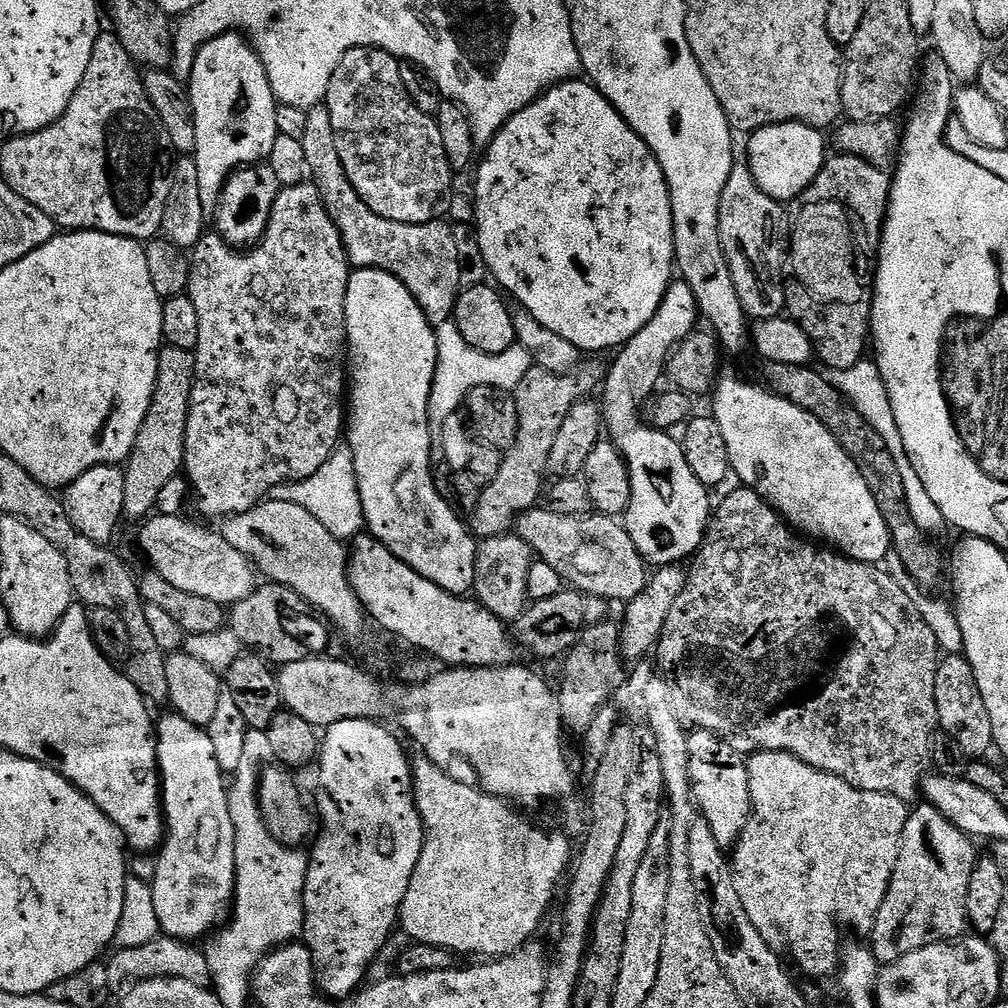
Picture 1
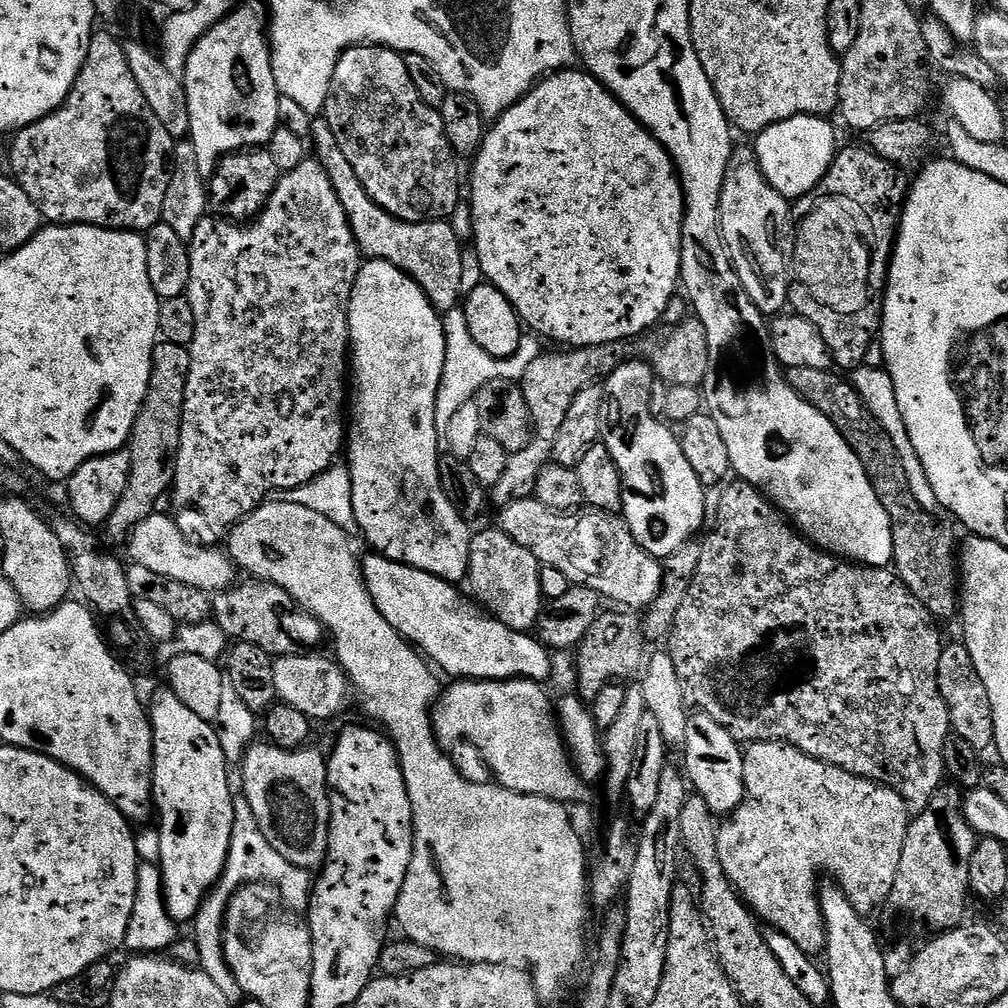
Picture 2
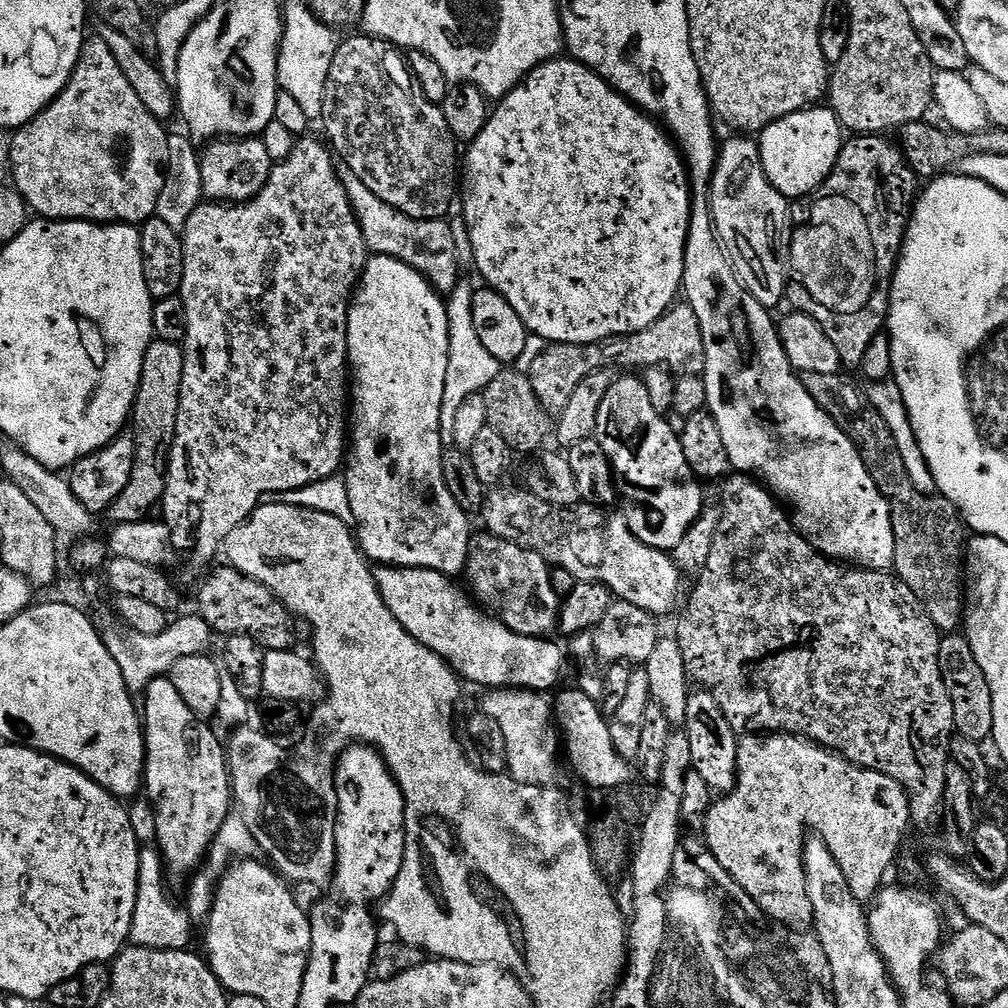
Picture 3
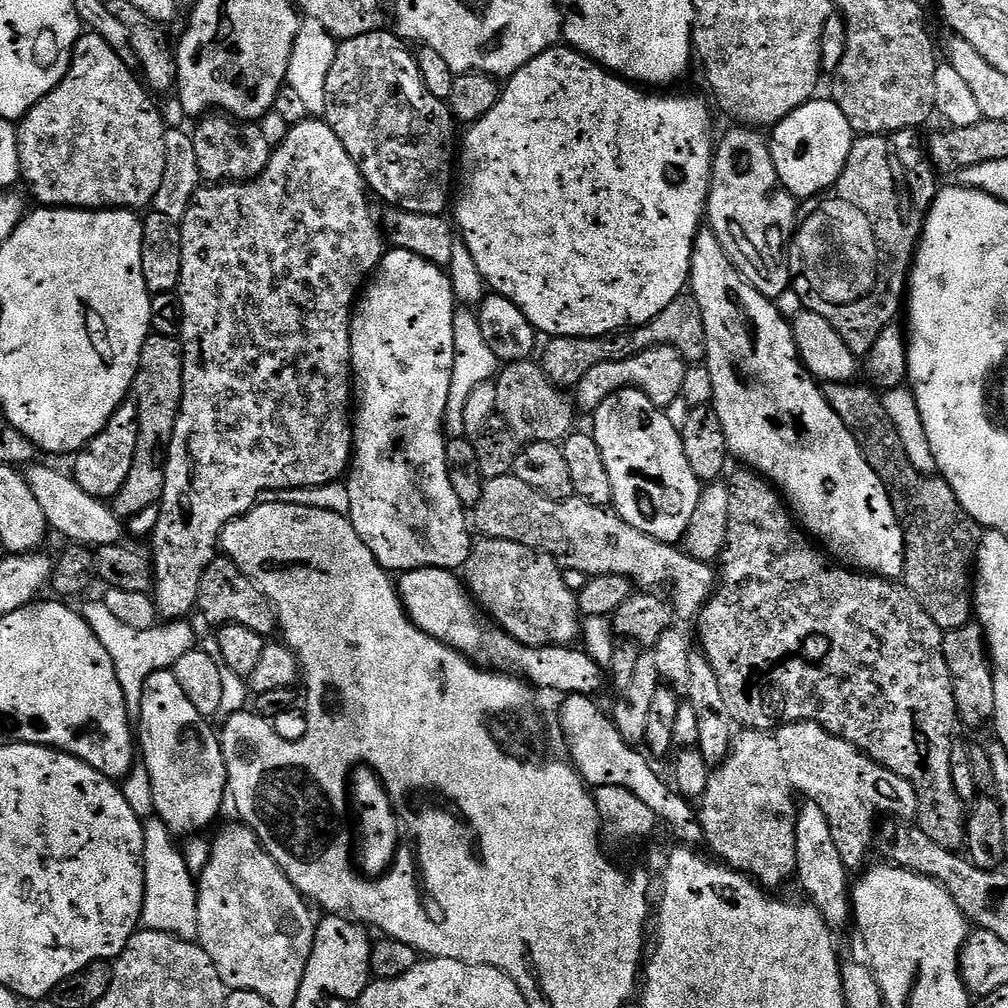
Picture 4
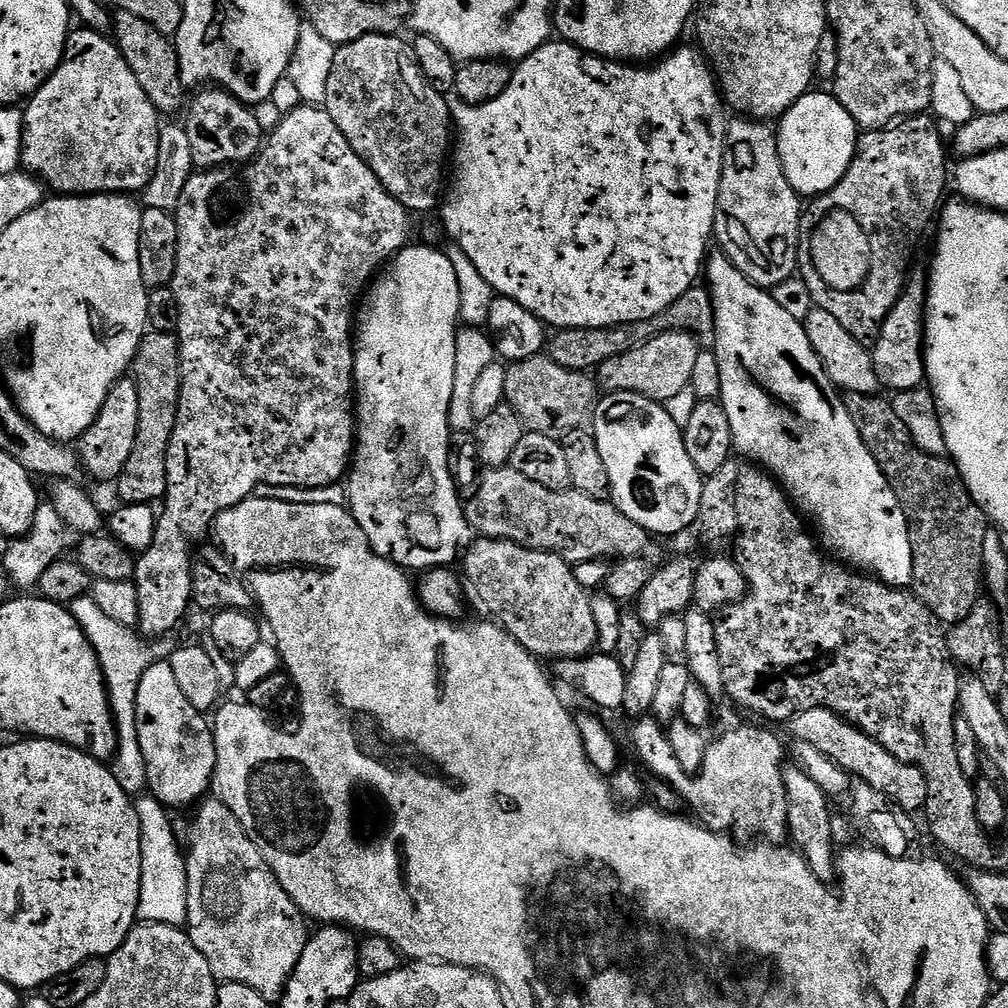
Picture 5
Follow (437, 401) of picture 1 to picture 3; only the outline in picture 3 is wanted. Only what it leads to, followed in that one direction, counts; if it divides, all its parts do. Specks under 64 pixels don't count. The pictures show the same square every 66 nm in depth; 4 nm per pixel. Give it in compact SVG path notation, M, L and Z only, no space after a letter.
M461 282L447 297L448 305L448 365L446 366L446 390L442 390L442 418L440 419L440 437L445 442L451 441L454 434L454 418L458 415L458 406L470 398L470 394L483 392L494 378L502 371L502 366L486 346L482 346L478 338L478 330L474 330L474 314L472 313L473 285Z

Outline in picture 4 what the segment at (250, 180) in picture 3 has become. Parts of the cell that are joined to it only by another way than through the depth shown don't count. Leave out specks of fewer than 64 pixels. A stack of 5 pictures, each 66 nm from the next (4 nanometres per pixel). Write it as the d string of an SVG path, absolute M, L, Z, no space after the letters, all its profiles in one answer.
M204 118L199 121L200 124L196 128L196 132L191 133L192 141L194 142L194 158L198 158L198 170L200 171L201 181L207 182L209 185L215 186L217 184L223 184L225 182L247 182L249 180L256 179L257 176L262 174L262 170L266 170L268 165L268 159L272 157L273 145L266 142L266 138L261 134L259 127L249 126L244 122L233 122L228 118L219 118L220 120L208 120L212 118Z

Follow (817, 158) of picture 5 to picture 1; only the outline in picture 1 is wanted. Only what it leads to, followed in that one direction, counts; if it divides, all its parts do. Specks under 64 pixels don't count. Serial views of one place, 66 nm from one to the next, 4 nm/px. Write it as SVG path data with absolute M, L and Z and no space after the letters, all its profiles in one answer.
M771 124L751 133L748 140L746 162L754 174L754 182L781 202L799 201L804 192L818 178L826 159L824 152L825 133L808 124Z

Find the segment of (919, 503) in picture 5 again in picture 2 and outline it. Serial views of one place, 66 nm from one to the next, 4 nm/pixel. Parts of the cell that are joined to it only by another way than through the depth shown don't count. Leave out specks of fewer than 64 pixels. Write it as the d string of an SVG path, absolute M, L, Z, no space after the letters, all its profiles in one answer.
M794 366L787 369L788 384L802 399L810 402L846 438L850 450L858 454L858 462L866 470L870 482L874 486L874 494L878 494L878 502L886 506L886 514L890 518L892 537L894 538L894 554L892 564L900 581L926 606L926 610L937 621L948 620L958 612L958 539L944 524L936 524L936 516L918 506L918 498L910 491L910 478L906 478L906 470L902 467L902 458L898 458L898 450L894 450L894 442L890 442L890 434L876 421L874 414L862 402L856 393L856 387L847 379L844 380L832 370L814 370L807 366Z

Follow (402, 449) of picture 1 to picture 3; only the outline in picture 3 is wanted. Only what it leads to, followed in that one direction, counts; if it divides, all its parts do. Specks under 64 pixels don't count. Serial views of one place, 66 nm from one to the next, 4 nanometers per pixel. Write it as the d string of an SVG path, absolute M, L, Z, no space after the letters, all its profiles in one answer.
M373 255L364 267L364 275L348 305L348 362L350 365L350 451L346 456L346 471L342 479L346 482L350 494L350 510L354 521L354 535L361 552L369 561L380 566L393 568L429 568L441 572L443 576L459 577L468 567L469 513L463 512L454 502L450 490L446 490L446 478L442 478L442 454L446 447L440 437L440 419L442 418L442 390L446 390L446 366L448 365L448 305L445 297L432 287L418 270L406 266L398 258Z

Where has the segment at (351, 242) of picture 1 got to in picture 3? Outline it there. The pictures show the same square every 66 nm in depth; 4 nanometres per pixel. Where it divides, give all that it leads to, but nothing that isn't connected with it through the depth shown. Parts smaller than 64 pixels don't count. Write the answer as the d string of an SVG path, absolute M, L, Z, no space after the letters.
M343 162L337 163L336 173L350 198L350 206L360 223L360 229L369 249L377 256L389 256L406 262L414 270L418 270L428 278L432 287L441 294L451 294L456 285L461 283L462 265L458 258L458 250L454 246L454 234L450 234L447 219L415 220L382 202L365 186L362 178L350 170Z

